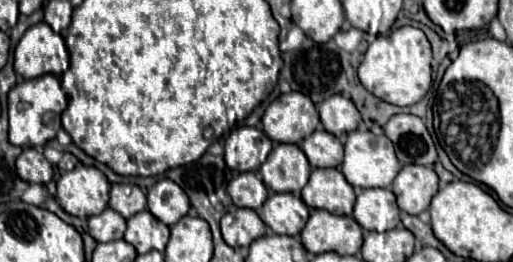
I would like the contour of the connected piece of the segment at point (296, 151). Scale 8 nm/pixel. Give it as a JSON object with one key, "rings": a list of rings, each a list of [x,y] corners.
{"rings":[[[276,144],[258,172],[262,174],[262,182],[270,190],[298,194],[308,184],[312,170],[300,146]]]}

